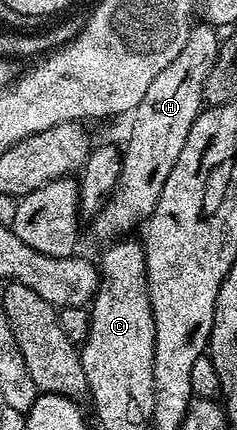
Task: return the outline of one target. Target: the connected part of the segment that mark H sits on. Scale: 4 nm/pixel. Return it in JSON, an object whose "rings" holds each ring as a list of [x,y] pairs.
{"rings":[[[196,25],[189,30],[182,53],[178,53],[178,57],[174,57],[174,61],[170,61],[170,65],[166,65],[166,69],[162,69],[154,81],[150,81],[142,101],[134,108],[128,151],[126,147],[120,165],[120,181],[112,188],[112,194],[103,208],[91,220],[92,231],[100,239],[112,241],[123,236],[120,235],[123,231],[132,231],[139,223],[141,226],[158,205],[162,185],[166,185],[166,177],[170,177],[170,169],[174,169],[178,153],[182,153],[182,145],[186,145],[186,137],[202,110],[204,79],[208,75],[208,68],[216,62],[217,28],[203,26]]]}

